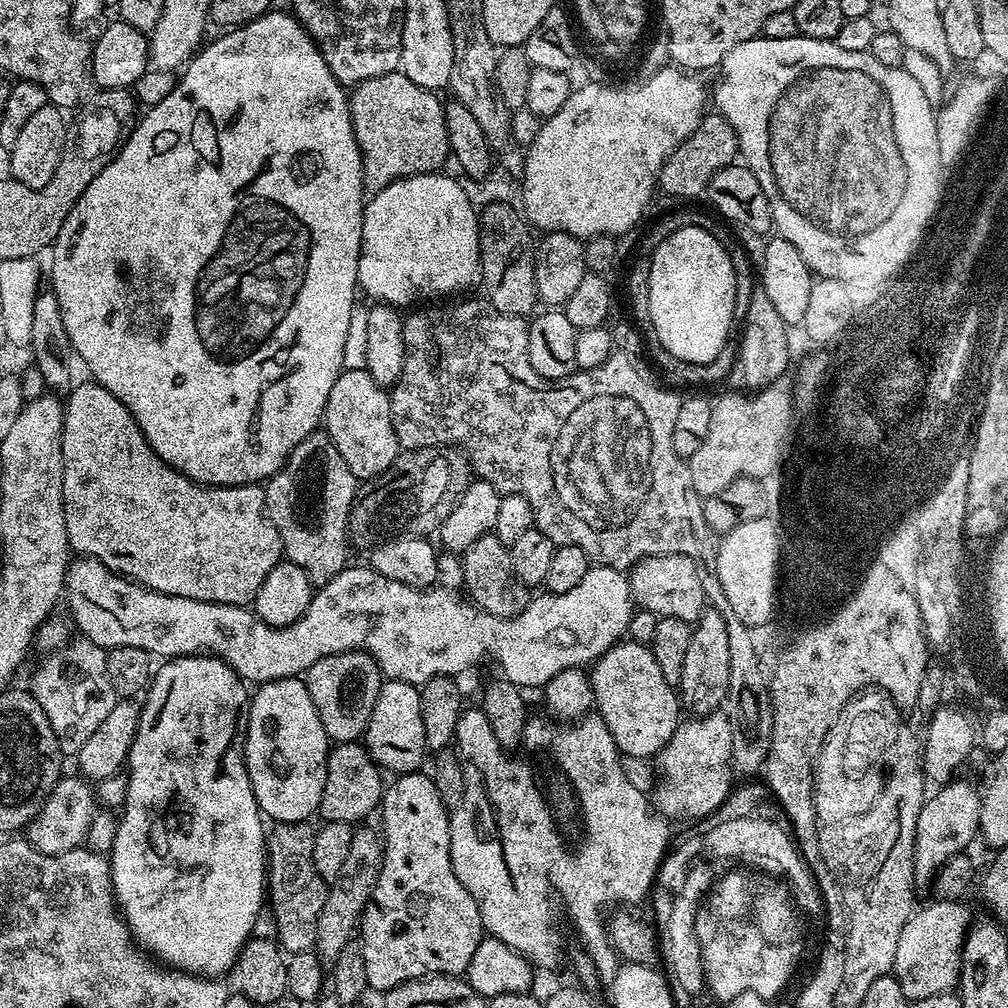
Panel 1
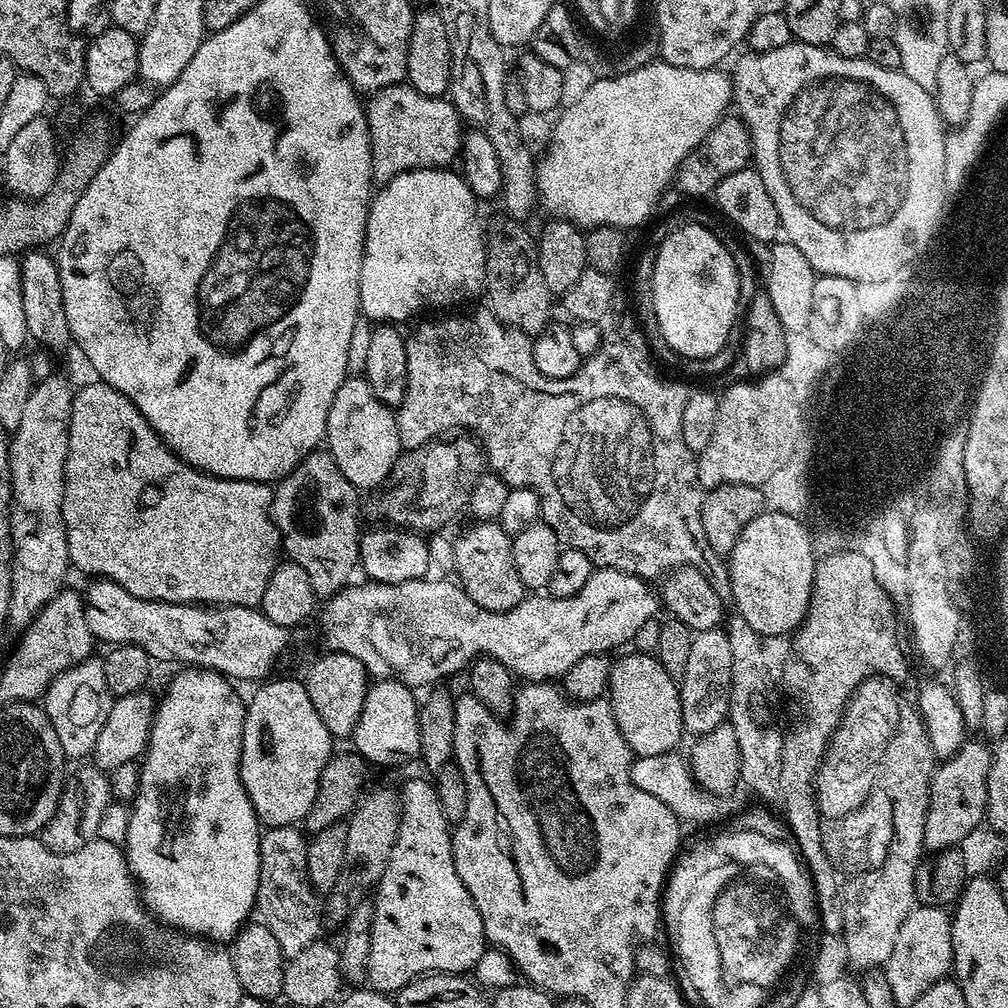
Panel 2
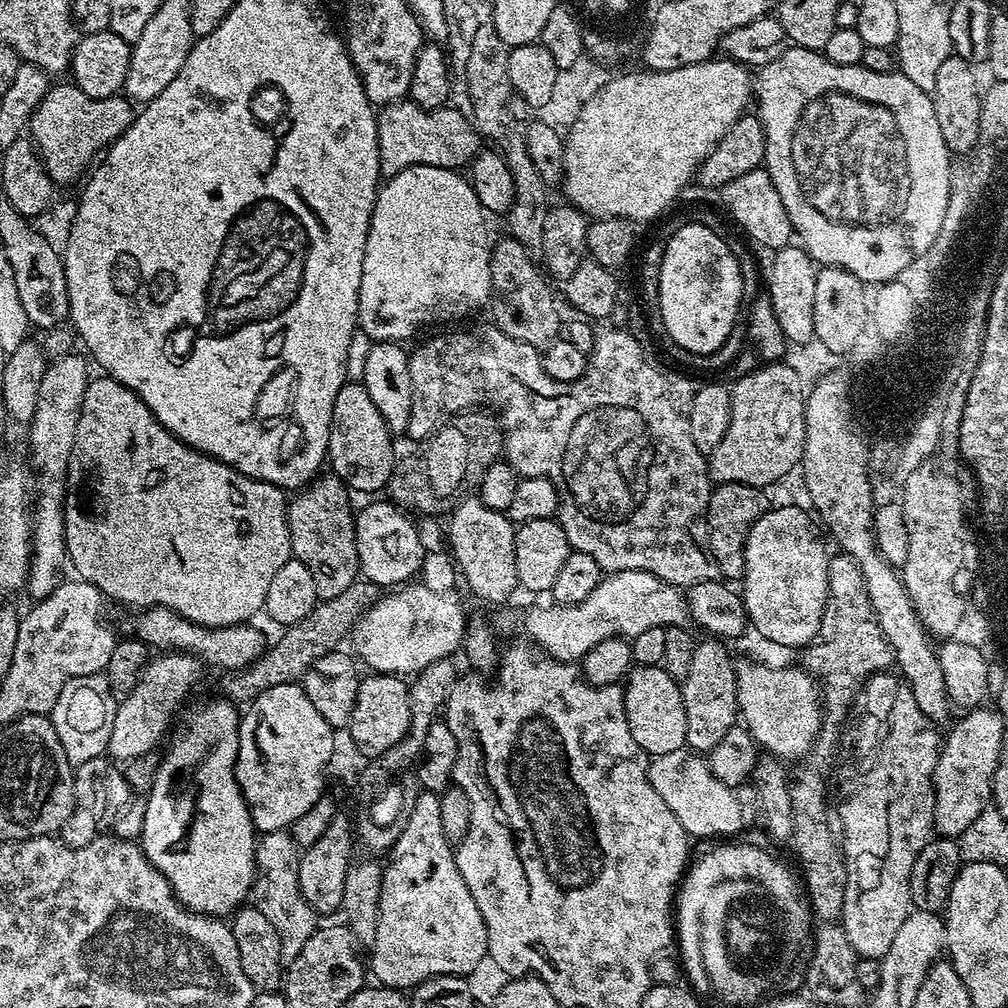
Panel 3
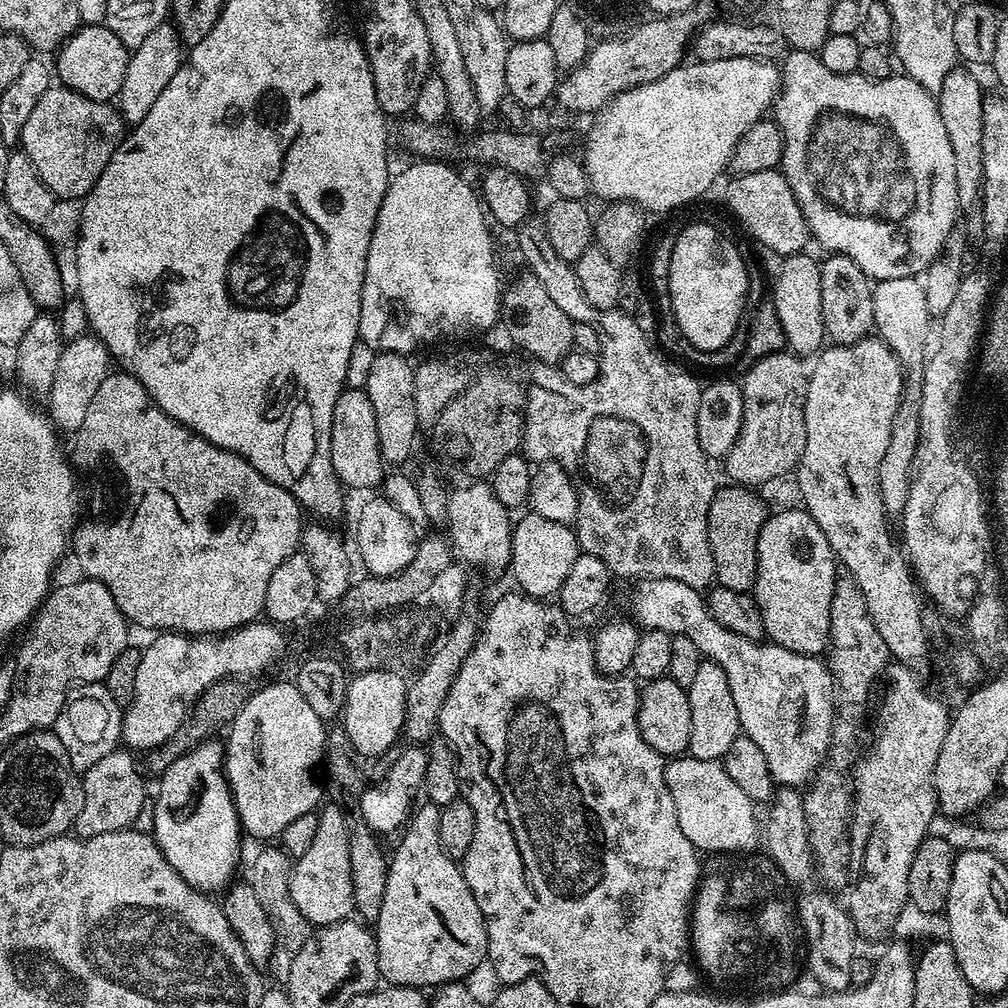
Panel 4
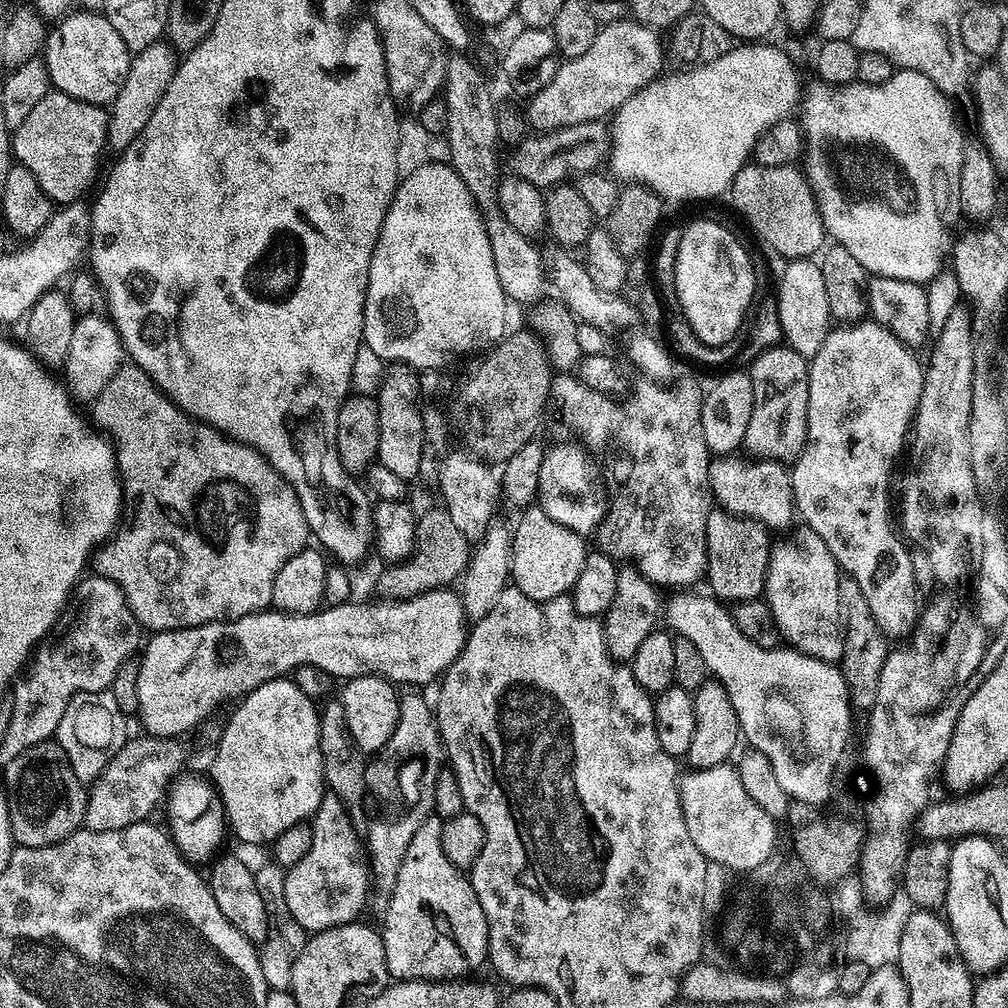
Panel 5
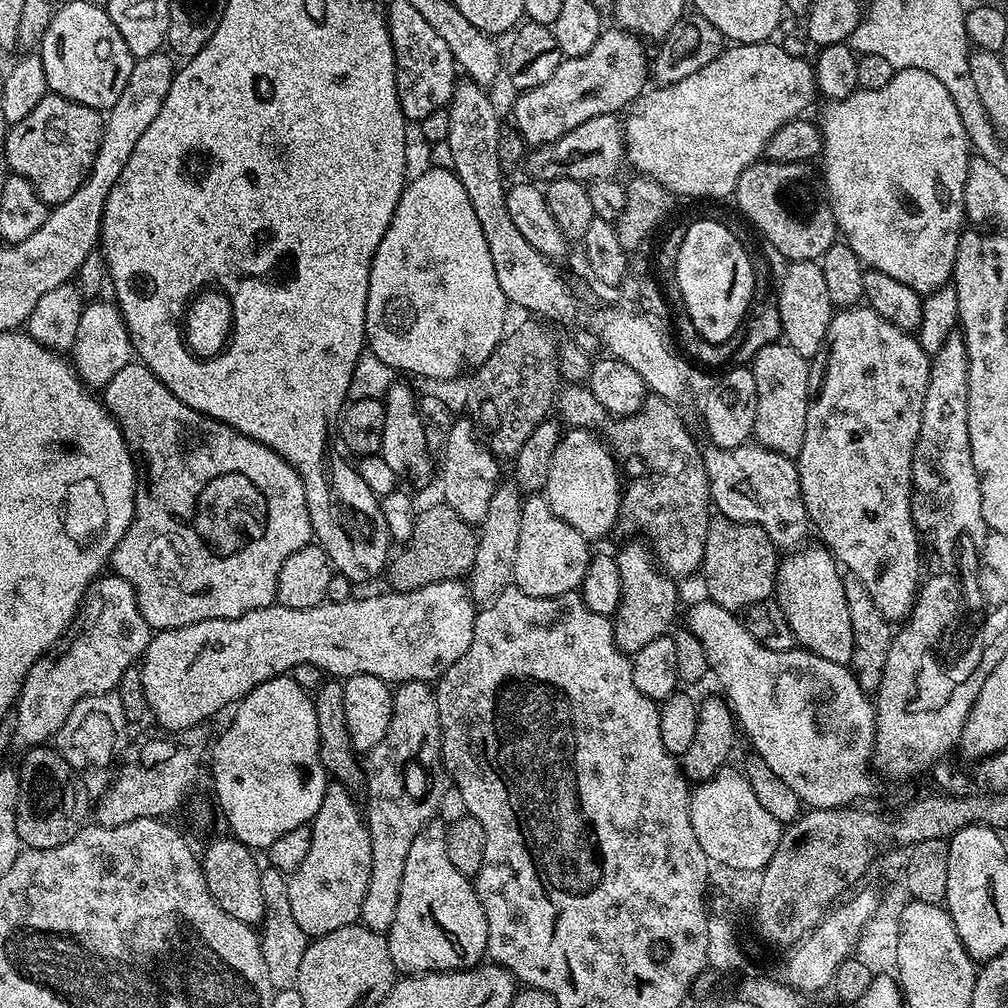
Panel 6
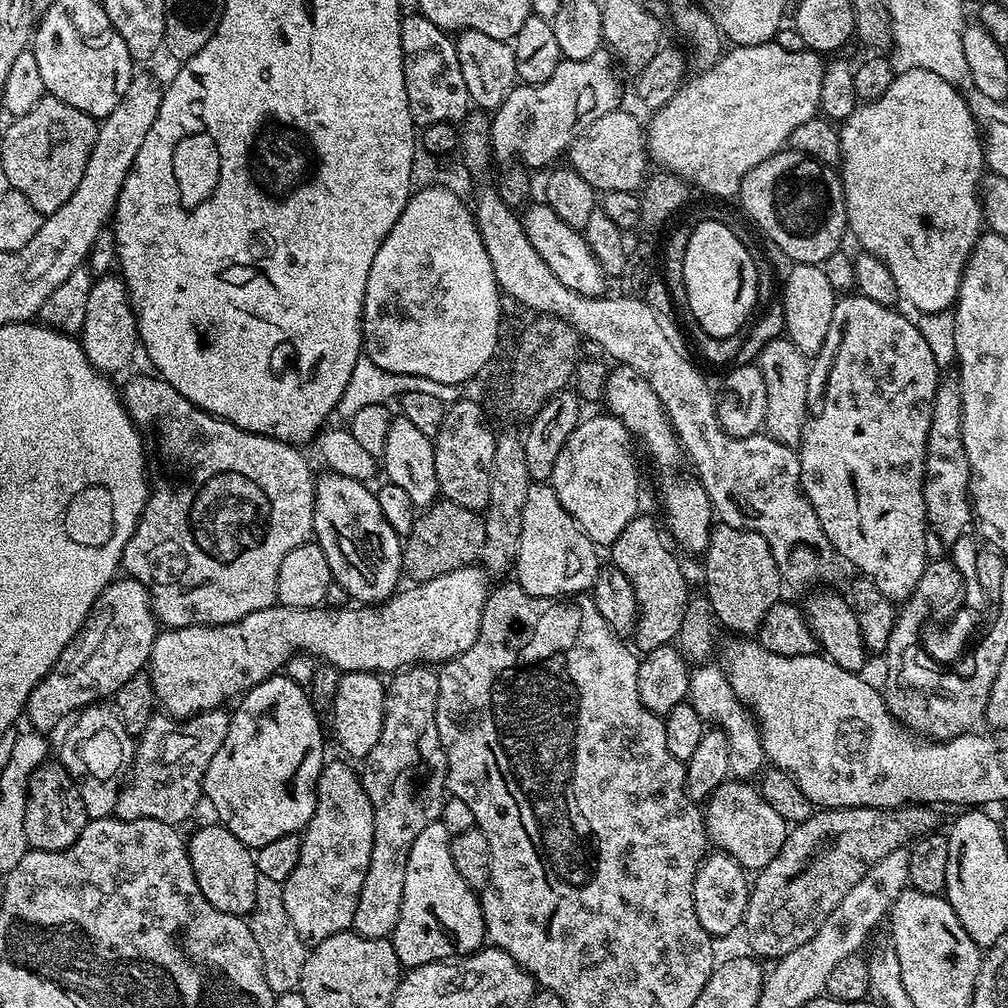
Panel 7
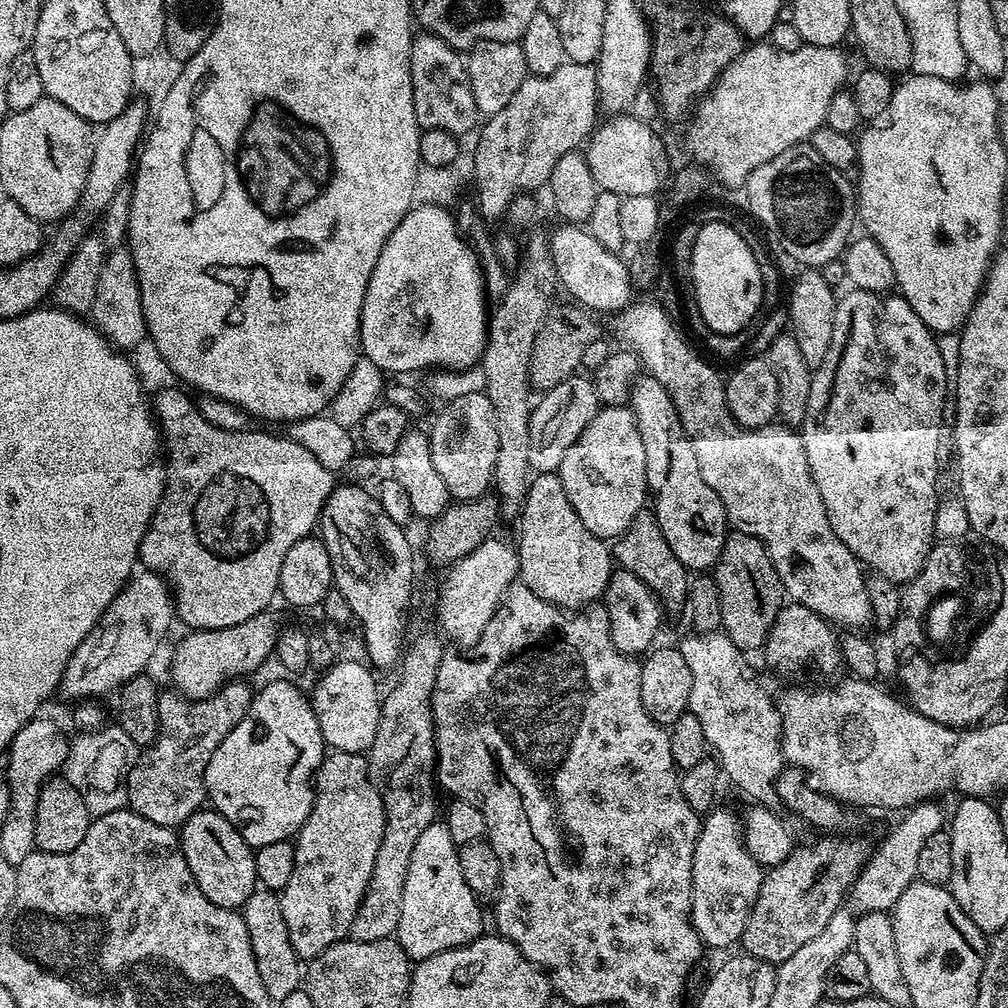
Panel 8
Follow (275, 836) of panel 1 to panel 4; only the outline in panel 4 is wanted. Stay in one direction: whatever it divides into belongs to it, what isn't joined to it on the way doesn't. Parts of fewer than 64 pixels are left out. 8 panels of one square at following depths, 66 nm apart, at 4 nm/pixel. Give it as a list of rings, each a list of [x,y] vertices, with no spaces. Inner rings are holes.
[[[279,846],[261,848],[264,849],[253,858],[252,869],[249,870],[246,880],[251,884],[258,902],[262,902],[262,910],[266,910],[266,914],[274,926],[276,949],[272,955],[270,971],[280,979],[277,981],[284,982],[287,981],[290,974],[290,962],[294,962],[294,954],[298,954],[302,942],[306,942],[310,925],[302,914],[302,910],[298,910],[298,906],[294,906],[294,902],[290,898],[290,874],[293,861],[288,853]]]

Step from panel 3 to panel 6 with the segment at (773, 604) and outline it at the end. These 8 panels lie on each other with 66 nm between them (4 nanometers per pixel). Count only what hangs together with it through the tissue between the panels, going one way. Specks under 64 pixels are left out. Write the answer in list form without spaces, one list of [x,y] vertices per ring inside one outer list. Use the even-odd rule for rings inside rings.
[[[823,546],[807,548],[795,554],[785,555],[788,557],[785,560],[783,557],[779,561],[776,570],[774,602],[782,610],[795,643],[799,647],[815,652],[817,656],[835,664],[851,665],[854,630],[850,626],[850,606],[846,602],[838,561]]]

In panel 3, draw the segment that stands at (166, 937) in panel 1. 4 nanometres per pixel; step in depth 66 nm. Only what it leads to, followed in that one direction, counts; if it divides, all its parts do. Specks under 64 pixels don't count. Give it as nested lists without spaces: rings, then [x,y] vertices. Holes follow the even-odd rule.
[[[225,698],[217,699],[206,701],[197,712],[186,713],[187,711],[185,711],[183,713],[183,716],[185,715],[184,732],[173,731],[171,733],[170,739],[167,741],[167,744],[169,743],[168,749],[163,749],[161,765],[158,766],[158,770],[154,774],[152,789],[146,794],[145,800],[148,801],[144,804],[144,821],[140,824],[138,843],[149,862],[168,879],[172,891],[175,892],[176,898],[181,904],[187,906],[192,912],[203,912],[205,916],[228,918],[249,899],[252,891],[252,879],[256,873],[256,842],[258,833],[252,826],[248,803],[244,800],[242,790],[236,781],[236,755],[238,754],[241,713],[239,711],[236,712],[238,710],[237,705],[232,703],[232,701]]]

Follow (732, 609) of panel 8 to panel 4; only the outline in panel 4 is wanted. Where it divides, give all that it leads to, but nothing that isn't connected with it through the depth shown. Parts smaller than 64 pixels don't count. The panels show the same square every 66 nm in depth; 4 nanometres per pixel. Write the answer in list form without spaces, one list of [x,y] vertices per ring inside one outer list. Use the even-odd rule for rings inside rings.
[[[728,486],[732,488],[717,487],[714,498],[710,502],[708,515],[708,541],[710,554],[714,554],[716,567],[715,583],[722,588],[751,593],[756,587],[756,571],[758,570],[758,534],[760,527],[768,521],[769,509],[764,509],[764,504],[755,496],[753,489],[748,486]]]

